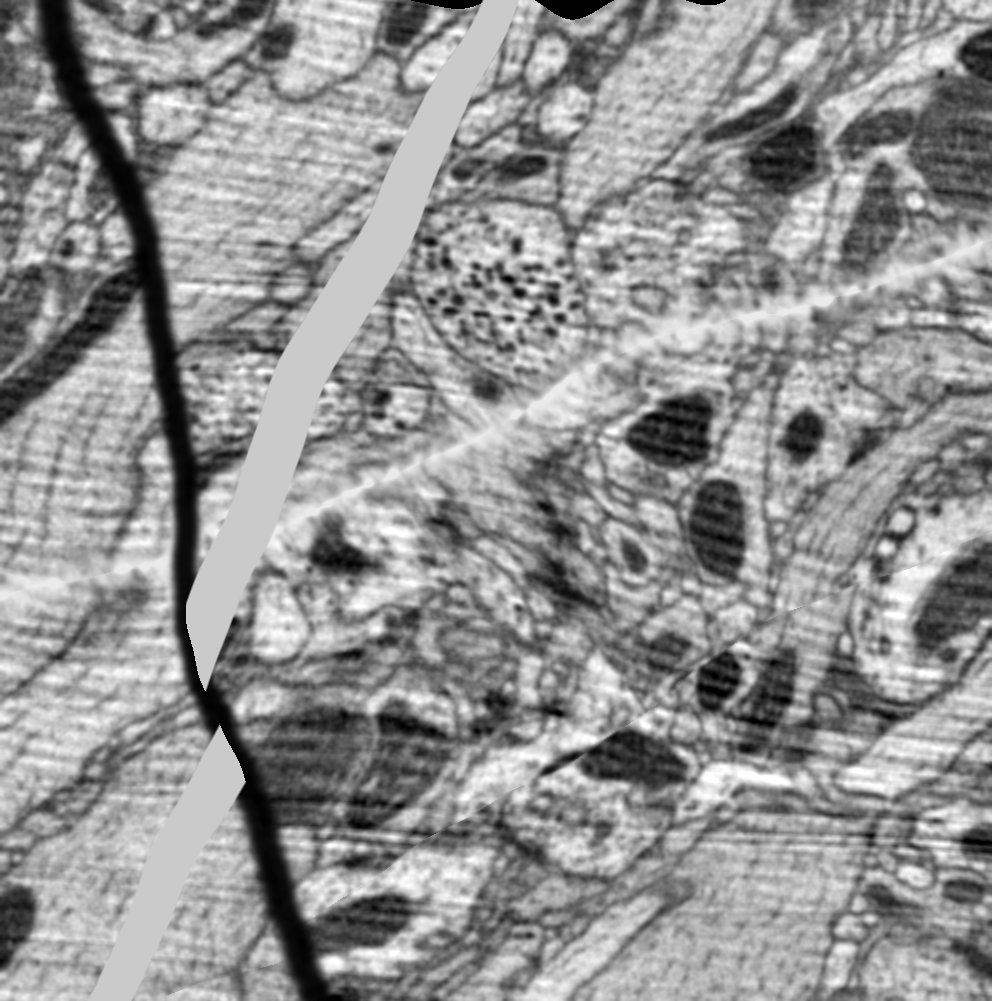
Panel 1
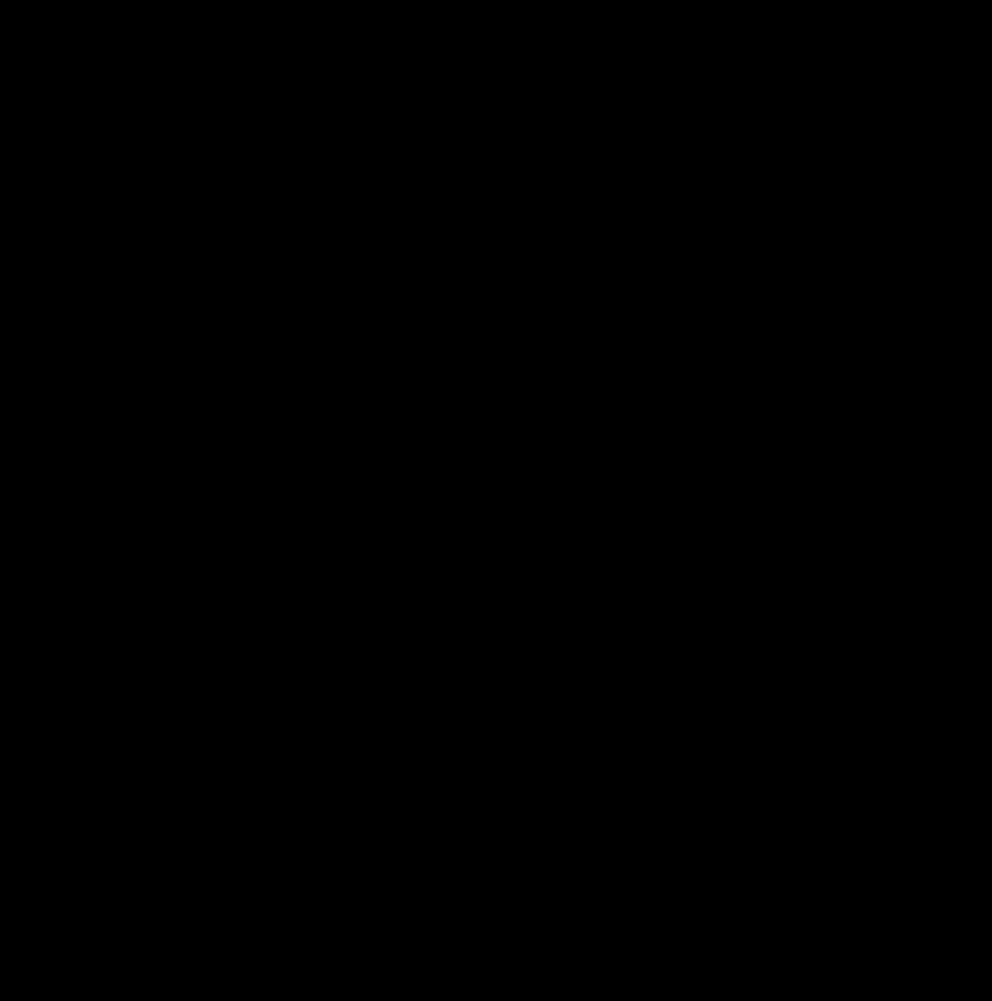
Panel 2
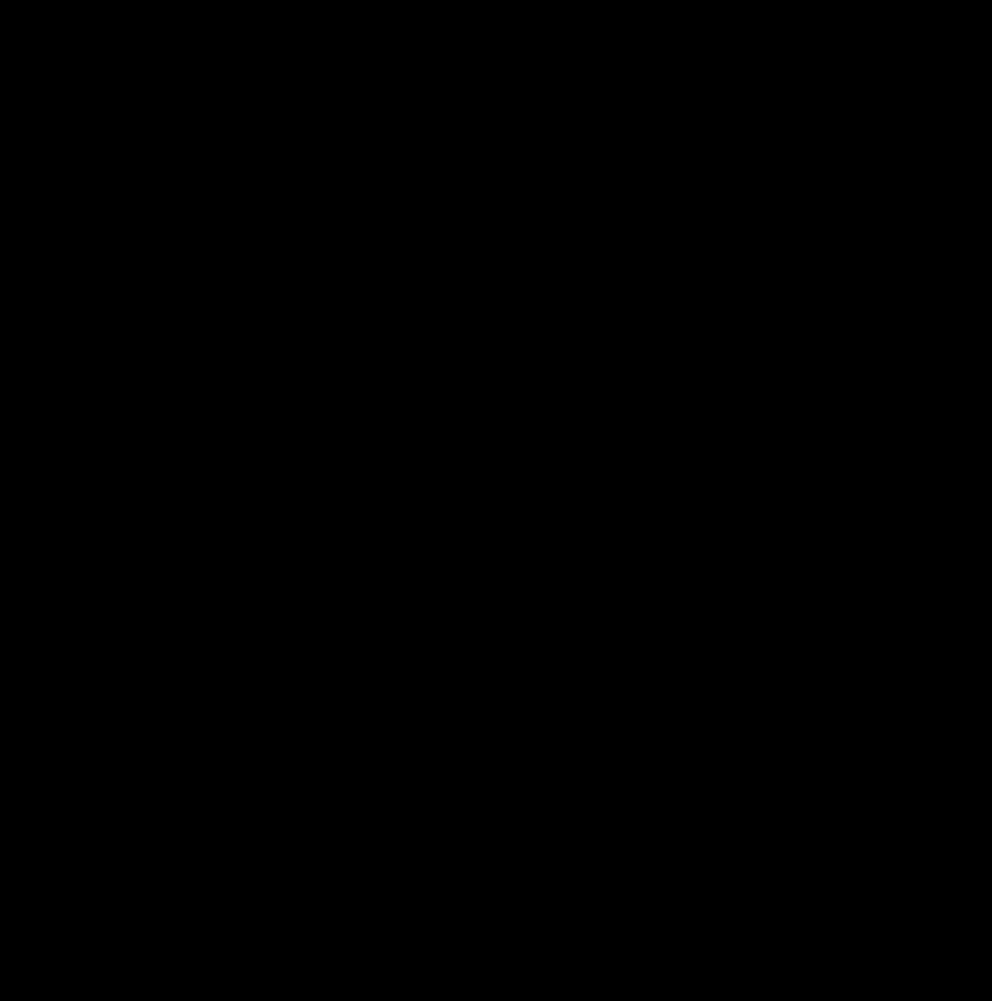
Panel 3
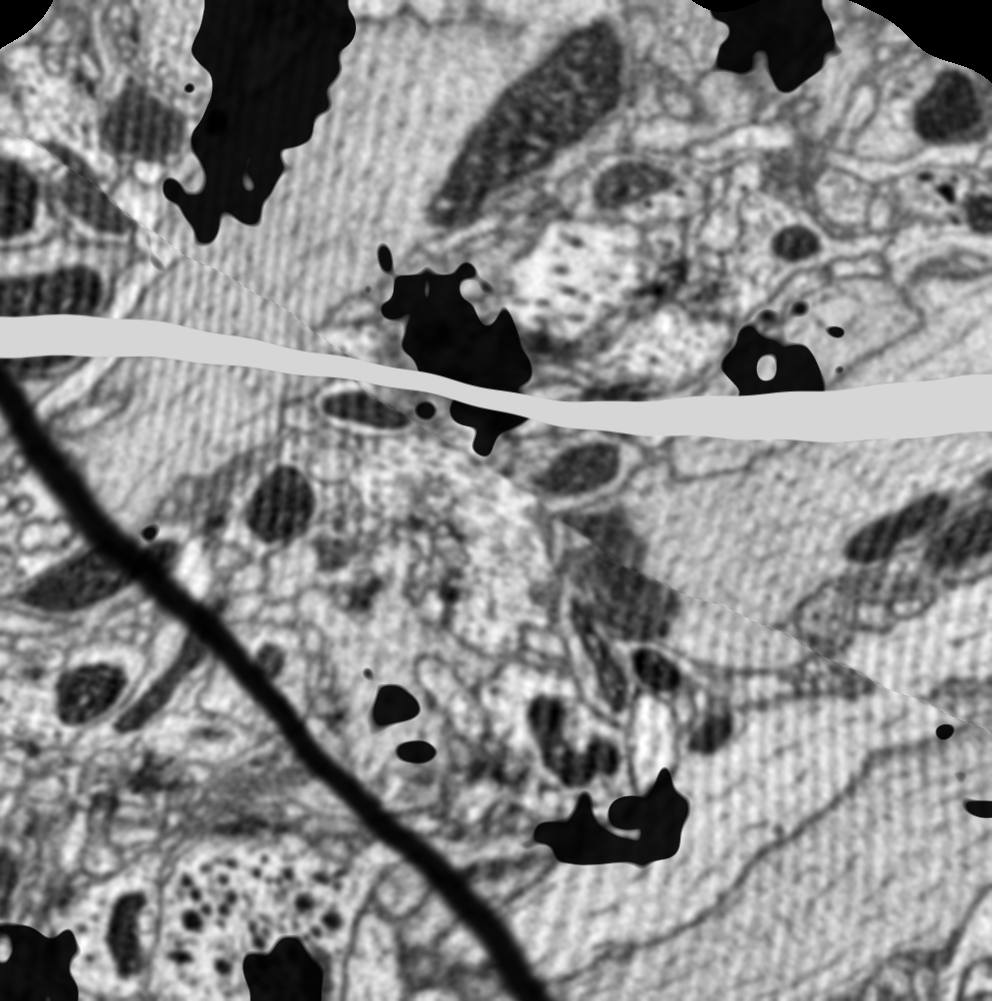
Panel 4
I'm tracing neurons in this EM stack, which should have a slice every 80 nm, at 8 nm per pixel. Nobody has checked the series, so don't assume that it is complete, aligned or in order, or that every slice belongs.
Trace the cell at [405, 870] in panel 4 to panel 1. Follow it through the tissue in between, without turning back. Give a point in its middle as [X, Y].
[392, 367]

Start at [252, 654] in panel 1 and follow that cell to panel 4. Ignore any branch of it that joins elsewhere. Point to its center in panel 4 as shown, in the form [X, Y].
[652, 745]

